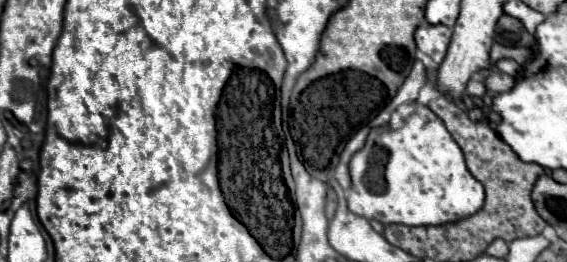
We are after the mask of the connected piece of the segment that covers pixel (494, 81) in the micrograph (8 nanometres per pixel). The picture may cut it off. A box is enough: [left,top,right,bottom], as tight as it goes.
[485,72,515,92]

